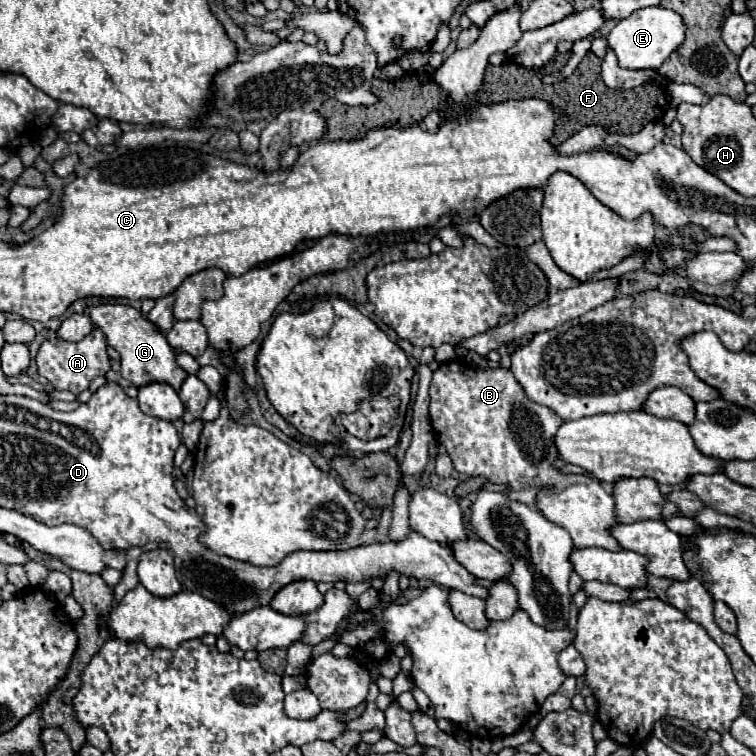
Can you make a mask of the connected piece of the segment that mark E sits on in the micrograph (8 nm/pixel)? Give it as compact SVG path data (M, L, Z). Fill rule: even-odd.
M645 7L621 19L607 35L607 45L615 51L619 67L623 69L659 69L661 63L683 43L683 19L665 7Z

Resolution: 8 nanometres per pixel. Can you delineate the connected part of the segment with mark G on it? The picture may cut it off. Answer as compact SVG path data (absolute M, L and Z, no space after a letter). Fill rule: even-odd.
M105 303L99 307L89 307L87 315L95 323L95 327L103 329L103 333L107 335L107 343L119 353L123 361L121 375L127 381L131 381L135 387L145 387L149 383L167 383L175 391L181 389L187 373L177 365L175 351L165 341L165 335L161 331L155 331L155 327L147 323L147 319L141 319L141 311L125 305Z

